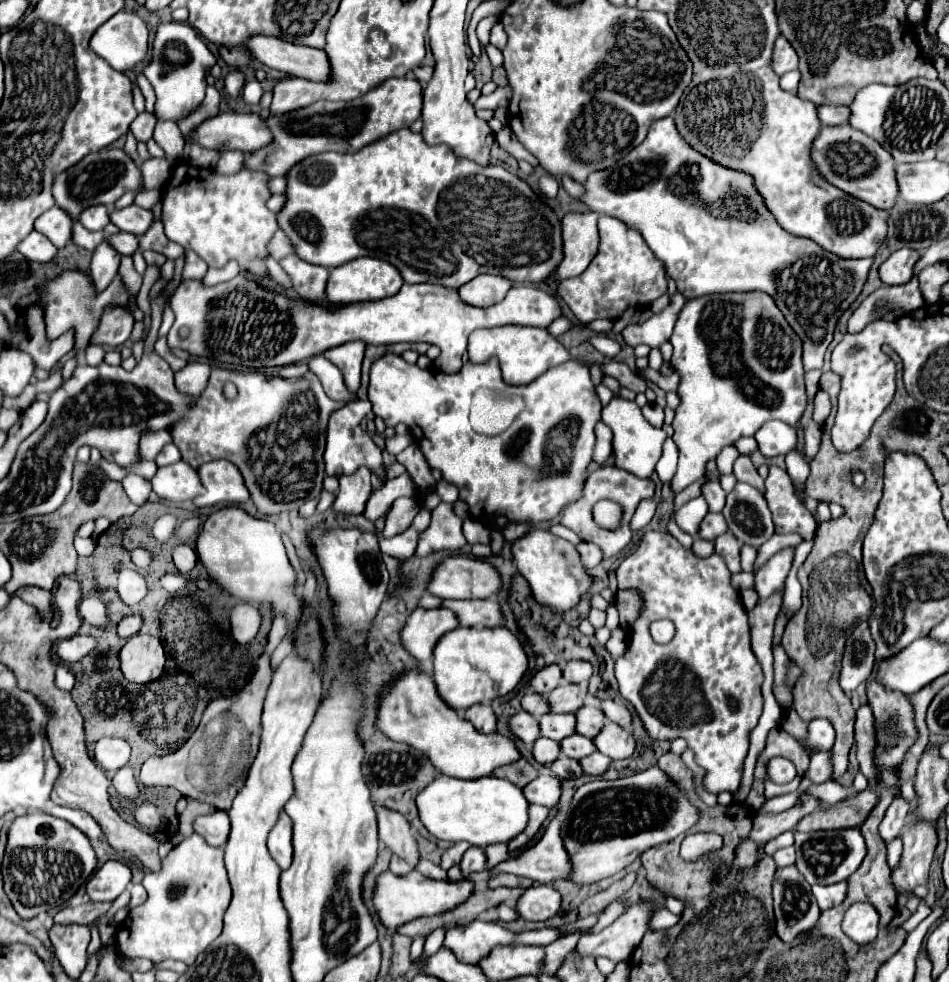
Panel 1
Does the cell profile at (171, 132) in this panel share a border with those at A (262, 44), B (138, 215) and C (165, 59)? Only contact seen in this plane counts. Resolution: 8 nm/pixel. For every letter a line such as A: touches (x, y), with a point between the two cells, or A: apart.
A: apart
B: apart
C: touches (166, 120)

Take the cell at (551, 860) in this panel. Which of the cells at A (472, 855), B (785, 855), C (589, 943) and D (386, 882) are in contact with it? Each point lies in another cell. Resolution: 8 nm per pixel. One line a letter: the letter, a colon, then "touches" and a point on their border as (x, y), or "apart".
A: touches (478, 872)
B: apart
C: apart
D: touches (471, 881)

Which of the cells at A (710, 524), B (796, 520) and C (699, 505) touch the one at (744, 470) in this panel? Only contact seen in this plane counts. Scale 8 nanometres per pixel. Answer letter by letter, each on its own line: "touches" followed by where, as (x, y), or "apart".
A: apart
B: touches (764, 486)
C: apart

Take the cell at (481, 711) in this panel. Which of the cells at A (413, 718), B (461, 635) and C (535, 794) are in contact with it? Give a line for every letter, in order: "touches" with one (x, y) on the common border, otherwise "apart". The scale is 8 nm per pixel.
A: touches (475, 726)
B: touches (476, 703)
C: apart

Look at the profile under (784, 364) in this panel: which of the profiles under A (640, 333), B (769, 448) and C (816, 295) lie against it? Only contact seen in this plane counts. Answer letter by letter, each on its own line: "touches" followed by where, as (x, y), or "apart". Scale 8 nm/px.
A: touches (676, 319)
B: touches (771, 420)
C: touches (777, 307)

